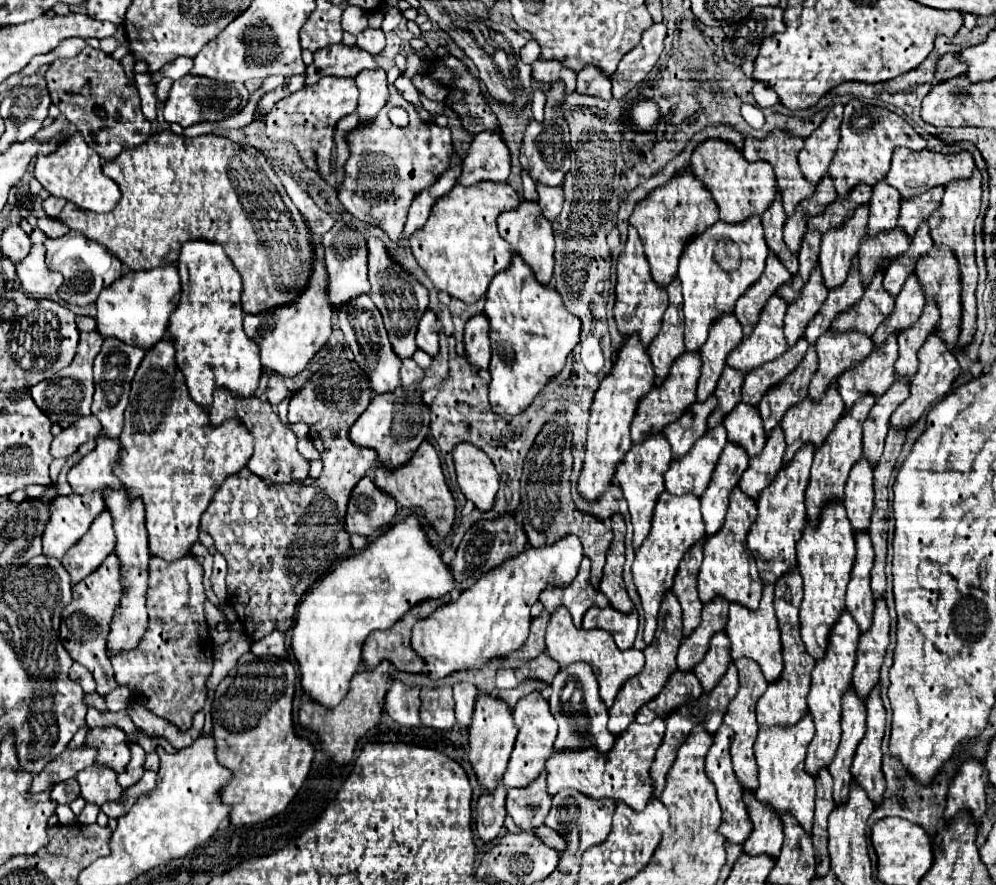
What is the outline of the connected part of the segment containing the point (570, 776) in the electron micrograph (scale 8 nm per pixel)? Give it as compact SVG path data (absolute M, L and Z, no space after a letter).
M654 718L650 724L632 722L628 730L616 738L614 748L608 754L600 754L594 748L588 750L564 750L556 752L546 762L548 772L548 794L556 796L564 788L574 788L594 800L610 798L614 802L626 802L632 810L644 810L652 796L652 778L648 774L654 754L664 738L664 718Z

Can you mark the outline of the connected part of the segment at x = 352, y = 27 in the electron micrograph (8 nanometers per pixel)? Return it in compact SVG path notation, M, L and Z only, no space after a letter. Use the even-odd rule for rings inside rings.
M348 6L346 12L342 14L342 26L344 26L346 32L358 36L360 32L364 32L368 28L368 18L360 8L354 8L354 6L350 8Z

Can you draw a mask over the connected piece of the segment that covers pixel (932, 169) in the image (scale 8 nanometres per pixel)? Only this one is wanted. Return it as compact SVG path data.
M898 148L892 156L892 166L886 182L900 192L902 200L906 200L906 198L916 198L918 194L924 194L934 186L946 186L952 180L966 180L970 178L972 172L974 172L974 158L970 152L958 152L958 154L946 156L930 150L912 152L908 148Z

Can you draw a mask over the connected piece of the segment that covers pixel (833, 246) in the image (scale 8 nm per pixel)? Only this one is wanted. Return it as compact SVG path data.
M860 206L856 208L856 214L844 222L842 228L830 230L822 236L820 270L826 290L834 290L834 286L842 286L842 282L846 282L846 274L850 272L862 238L866 236L866 222L868 206Z

